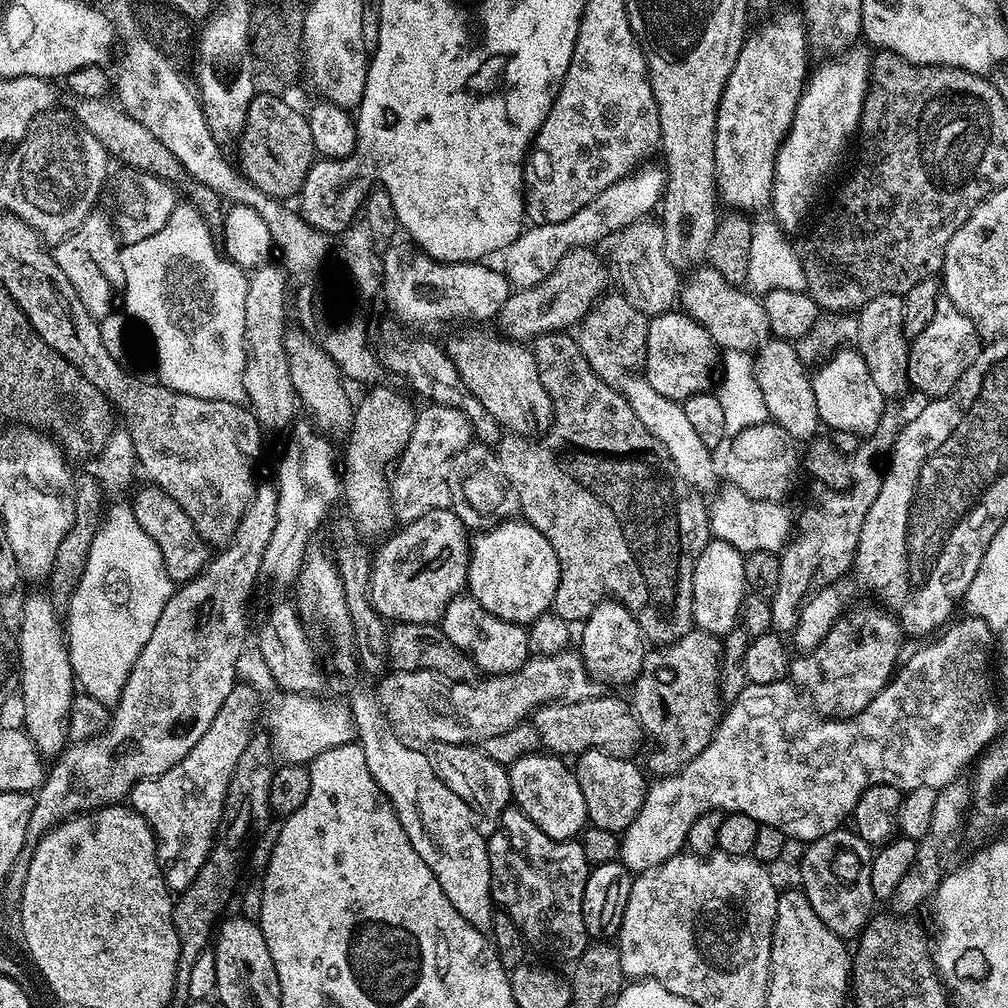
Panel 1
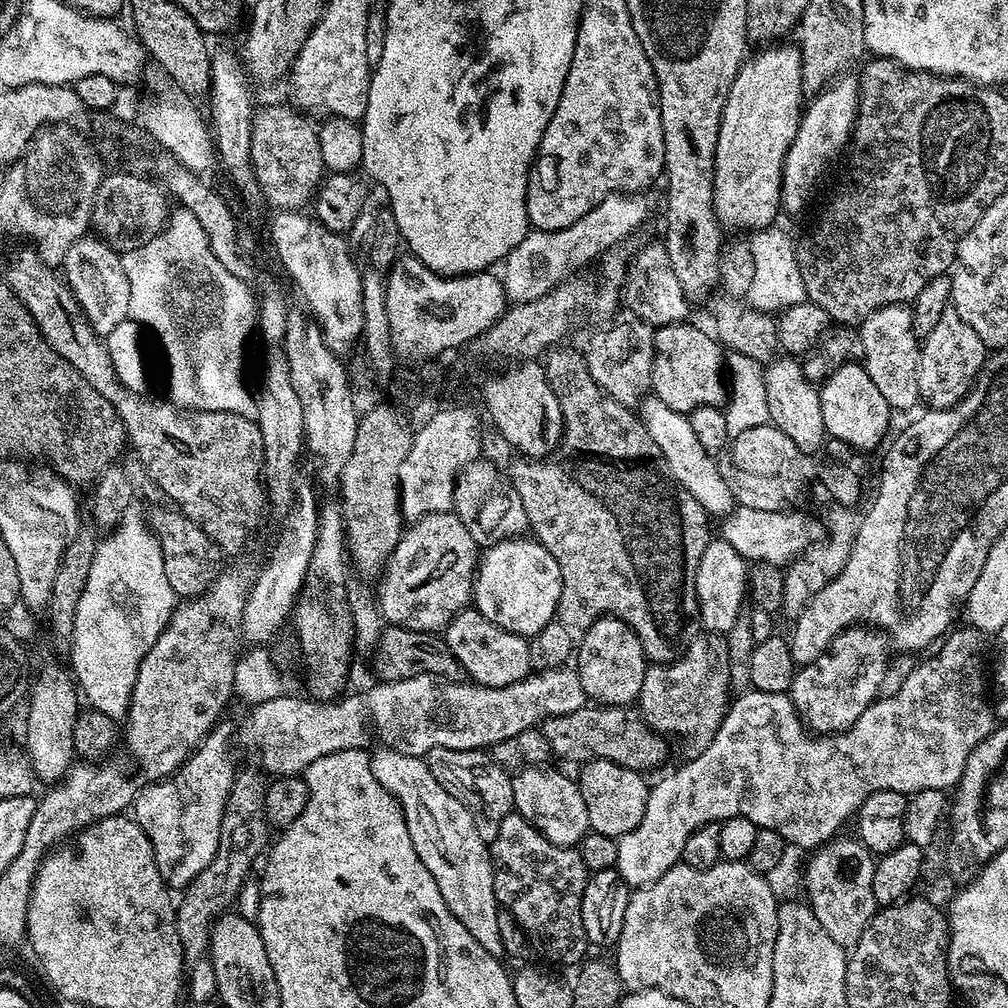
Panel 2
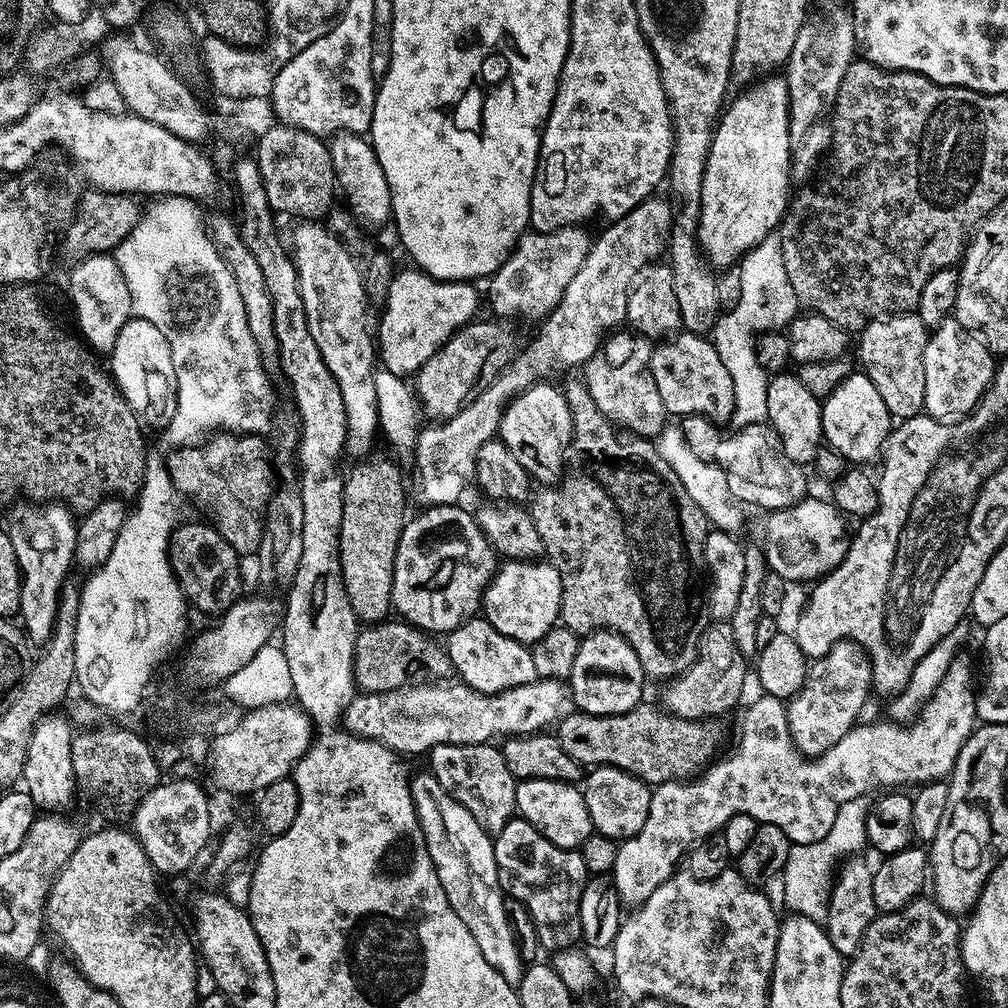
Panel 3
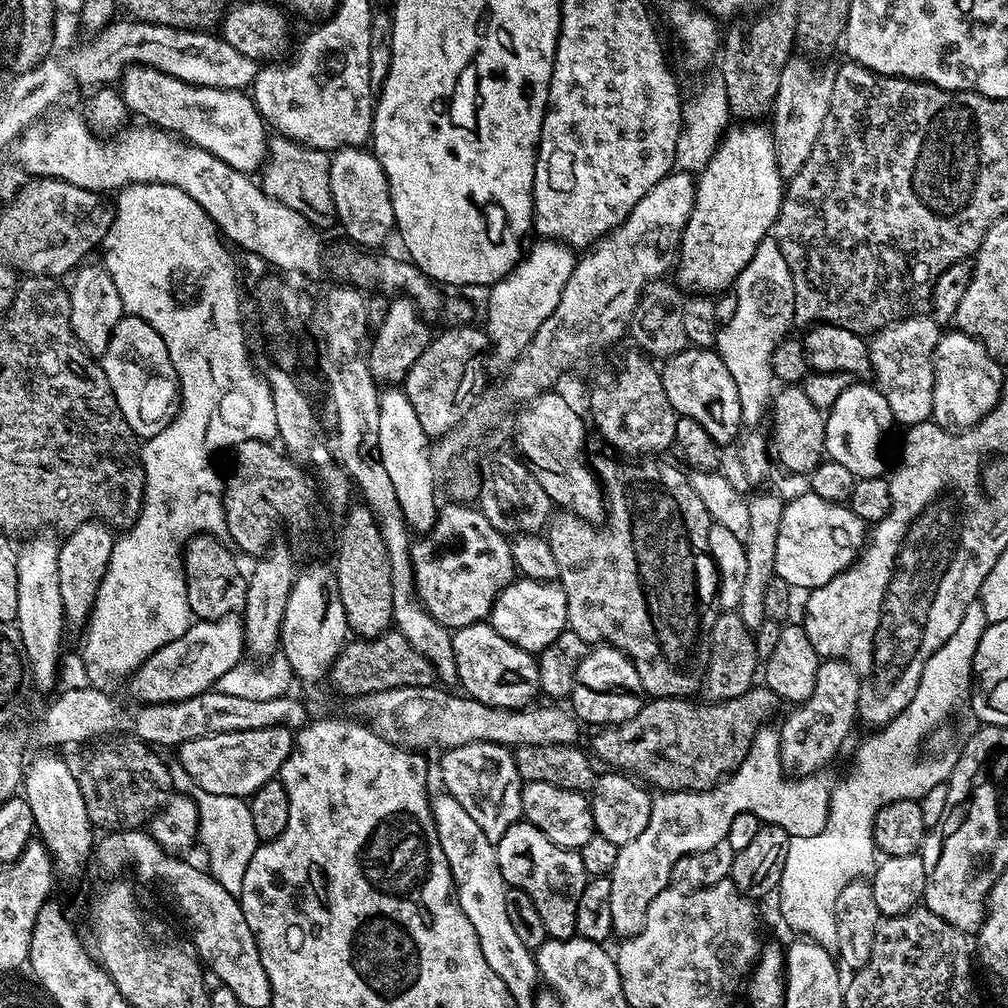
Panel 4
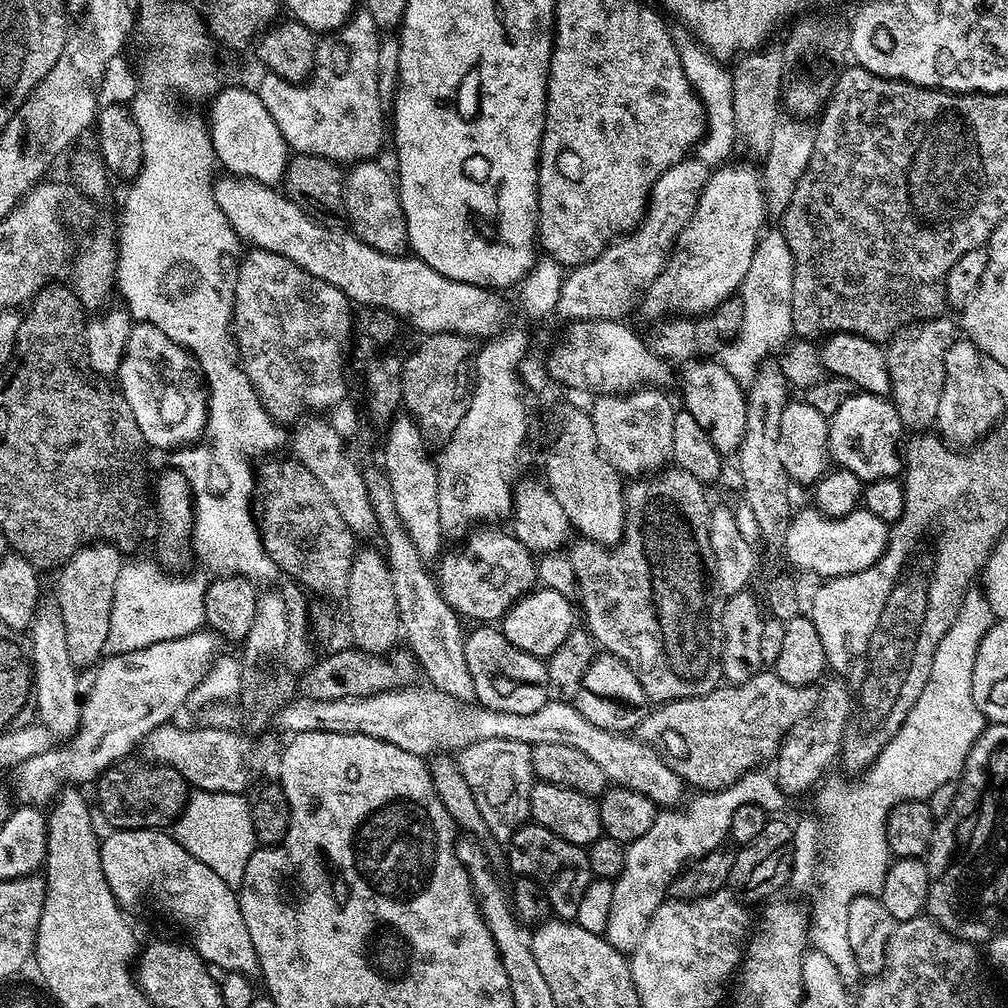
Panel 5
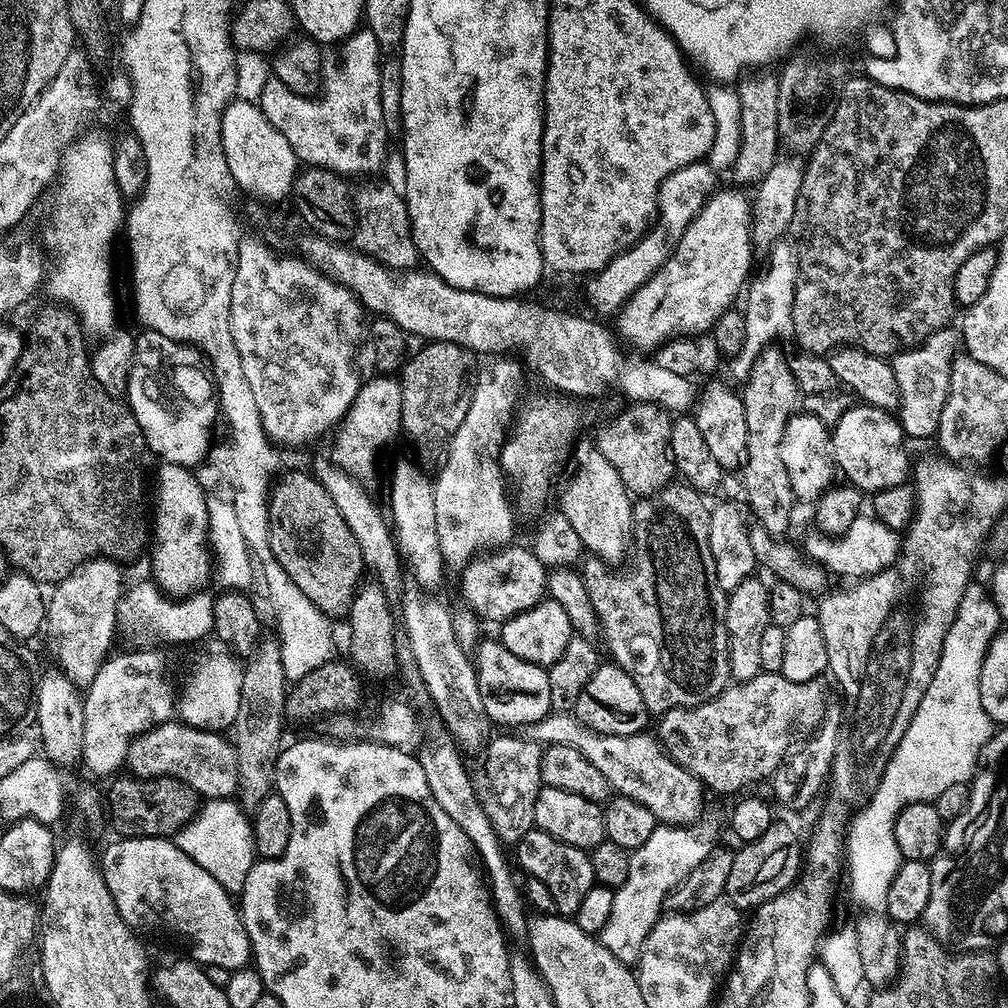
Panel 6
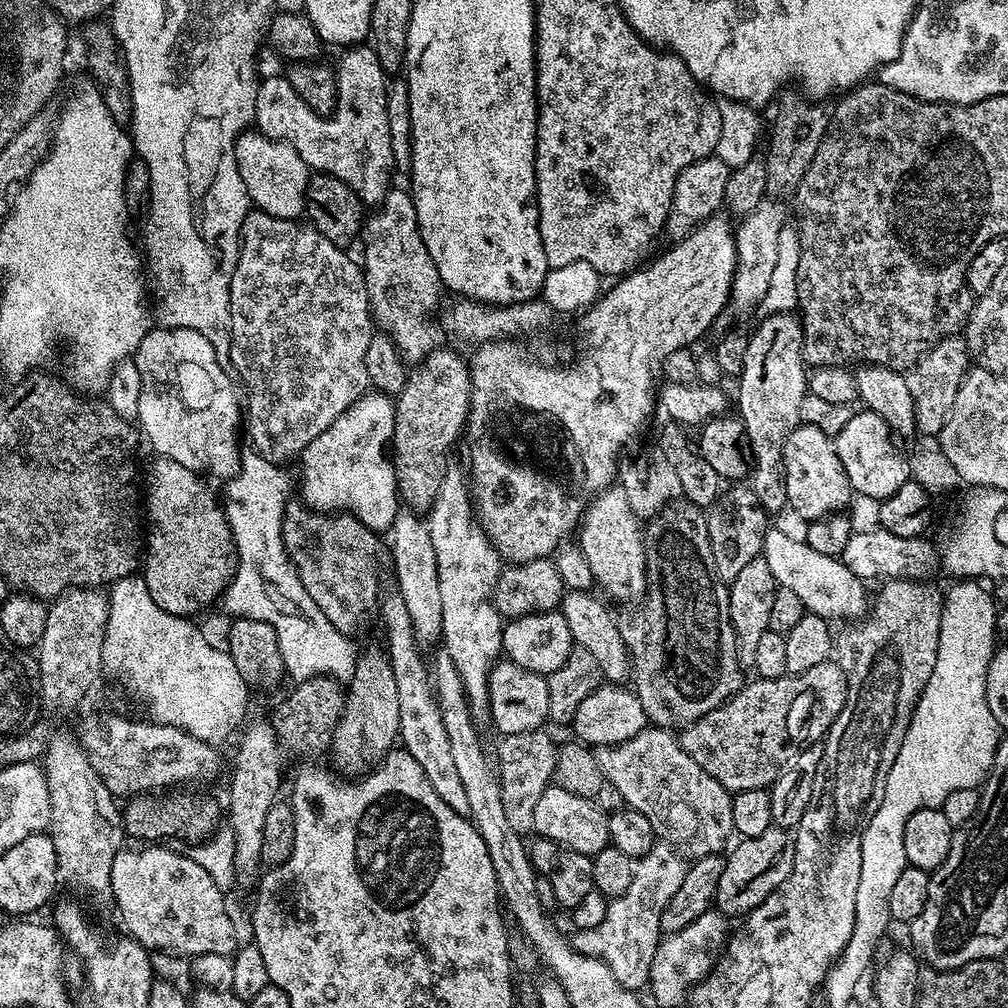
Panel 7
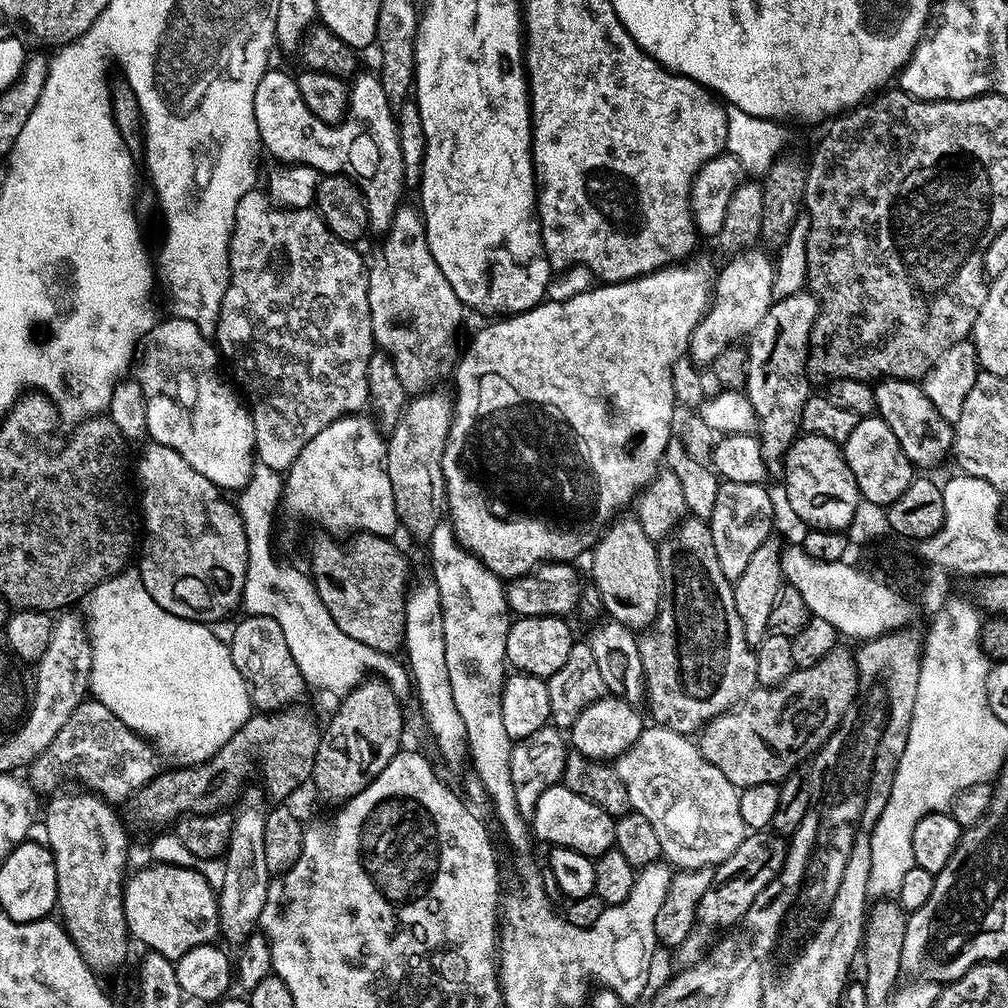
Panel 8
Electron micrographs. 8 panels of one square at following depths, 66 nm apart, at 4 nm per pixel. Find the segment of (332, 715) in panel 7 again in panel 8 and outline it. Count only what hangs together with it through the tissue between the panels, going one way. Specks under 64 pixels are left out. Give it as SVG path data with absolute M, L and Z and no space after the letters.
M289 706L286 708L281 708L279 712L275 714L253 714L248 717L248 721L239 728L238 731L234 734L234 738L230 738L230 742L226 742L226 746L222 746L222 750L218 750L213 756L210 757L207 762L198 764L195 766L176 766L173 767L171 770L173 772L164 772L161 771L157 776L150 781L149 784L146 786L142 786L139 788L136 793L129 797L126 801L126 809L128 808L128 816L127 819L131 821L133 820L134 823L137 824L138 827L144 828L160 828L156 830L164 830L167 826L175 825L176 821L179 820L181 816L189 816L191 814L194 815L202 815L207 812L219 812L221 810L227 809L229 806L228 804L232 804L235 802L236 799L240 796L240 791L244 788L244 783L248 780L248 771L251 770L252 767L257 764L260 767L260 776L264 779L264 788L268 791L268 796L272 799L272 802L284 802L288 795L291 792L296 792L299 790L300 787L303 786L305 783L306 785L311 781L312 778L312 771L314 770L314 758L318 754L318 742L320 741L320 734L322 731L322 724L321 721L316 721L316 716L314 713L311 712L310 709L304 708L305 706Z

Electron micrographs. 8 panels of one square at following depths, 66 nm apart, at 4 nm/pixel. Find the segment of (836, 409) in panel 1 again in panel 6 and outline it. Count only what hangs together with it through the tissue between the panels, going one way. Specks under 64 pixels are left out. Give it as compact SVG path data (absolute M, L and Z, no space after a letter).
M863 402L853 403L850 410L830 432L830 447L835 467L849 485L864 494L875 494L890 486L905 483L910 476L908 452L904 449L904 428L893 413Z

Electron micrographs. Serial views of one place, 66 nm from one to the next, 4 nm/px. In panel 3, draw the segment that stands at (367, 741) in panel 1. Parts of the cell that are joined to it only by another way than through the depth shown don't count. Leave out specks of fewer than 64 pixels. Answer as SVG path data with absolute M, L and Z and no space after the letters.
M424 770L417 776L413 775L410 787L412 801L416 807L416 817L420 819L420 835L424 838L424 845L428 847L432 864L436 867L438 880L442 882L442 890L446 890L446 898L450 902L454 914L458 914L458 918L462 918L466 930L470 930L470 934L474 934L474 942L478 942L478 950L482 950L486 962L490 962L490 966L494 966L494 970L498 970L498 974L502 974L502 978L506 978L506 982L510 982L514 986L518 985L524 976L526 963L520 956L512 923L504 905L506 897L498 882L498 866L494 858L493 837L476 821L474 814L470 814L470 810L466 810L466 806L459 804L440 785L438 778L433 776L431 771Z

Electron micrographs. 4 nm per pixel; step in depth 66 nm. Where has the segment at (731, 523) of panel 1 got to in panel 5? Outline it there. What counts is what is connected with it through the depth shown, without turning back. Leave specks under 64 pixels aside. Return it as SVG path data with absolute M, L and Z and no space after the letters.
M808 506L788 521L782 547L785 558L800 572L813 572L819 578L849 576L878 563L888 544L889 531L889 525L874 518L863 506L838 519L827 519L815 507Z

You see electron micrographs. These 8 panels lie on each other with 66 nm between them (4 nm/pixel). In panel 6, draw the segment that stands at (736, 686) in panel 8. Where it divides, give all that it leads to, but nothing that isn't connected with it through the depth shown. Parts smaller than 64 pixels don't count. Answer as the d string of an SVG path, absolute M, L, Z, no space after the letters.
M673 482L667 484L663 490L654 493L652 496L645 496L643 498L637 499L632 506L632 544L634 545L634 555L631 557L633 572L620 572L624 570L610 570L609 565L605 564L604 561L595 558L588 558L583 561L582 564L582 577L586 586L586 594L590 594L590 602L594 606L596 611L596 617L600 619L600 629L602 631L603 639L606 638L608 642L608 648L612 651L611 659L615 663L620 665L622 670L626 670L626 674L630 674L630 678L634 678L634 686L638 686L638 691L642 694L642 702L646 702L649 713L652 714L663 714L674 710L675 708L697 708L699 704L705 704L710 702L718 694L722 694L725 688L728 687L730 681L732 680L732 667L730 666L730 650L728 649L728 631L726 630L726 606L728 601L726 599L726 594L722 590L722 586L718 586L718 578L714 574L714 554L710 554L710 508L706 503L704 505L705 497L701 493L697 492L696 489L691 488L689 484L683 482Z

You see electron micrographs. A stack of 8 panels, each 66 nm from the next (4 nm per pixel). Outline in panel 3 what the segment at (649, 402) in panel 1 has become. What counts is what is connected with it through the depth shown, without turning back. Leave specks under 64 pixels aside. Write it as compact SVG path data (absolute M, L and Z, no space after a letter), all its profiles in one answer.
M665 425L663 431L657 436L655 448L659 456L670 466L672 472L677 474L678 480L686 489L686 494L697 503L698 508L709 520L709 523L717 530L728 532L732 535L740 533L744 524L745 505L741 503L738 497L731 493L730 486L727 485L725 472L720 468L719 463L708 463L694 452L692 447L686 442L679 425Z

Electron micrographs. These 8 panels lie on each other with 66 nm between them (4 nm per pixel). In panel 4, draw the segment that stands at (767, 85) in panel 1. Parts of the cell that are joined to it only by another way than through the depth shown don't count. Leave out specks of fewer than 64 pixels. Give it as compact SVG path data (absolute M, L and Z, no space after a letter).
M744 122L736 126L740 128L733 127L731 130L725 132L724 138L720 141L719 147L716 148L715 154L710 158L710 162L705 166L704 171L699 173L696 182L694 210L688 215L688 225L684 227L684 236L680 239L680 250L678 253L678 269L680 268L680 282L678 281L678 284L685 293L688 291L688 294L720 294L725 290L731 289L742 274L744 267L754 258L759 244L767 239L776 227L776 219L784 201L786 180L785 177L781 176L780 167L776 161L776 139L772 134L772 129L765 125L763 128L762 125L763 123L760 122Z

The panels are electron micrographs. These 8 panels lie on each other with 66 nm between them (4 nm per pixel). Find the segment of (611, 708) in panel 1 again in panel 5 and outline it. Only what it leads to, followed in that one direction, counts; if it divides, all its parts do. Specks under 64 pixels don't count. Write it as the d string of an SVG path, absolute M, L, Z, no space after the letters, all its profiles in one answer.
M762 670L745 684L717 686L713 692L689 700L669 700L667 704L653 707L645 715L642 736L655 746L670 767L680 775L687 785L704 792L718 792L738 782L747 772L771 761L780 748L780 743L797 726L803 725L816 708L815 687L799 688L782 682L775 671Z

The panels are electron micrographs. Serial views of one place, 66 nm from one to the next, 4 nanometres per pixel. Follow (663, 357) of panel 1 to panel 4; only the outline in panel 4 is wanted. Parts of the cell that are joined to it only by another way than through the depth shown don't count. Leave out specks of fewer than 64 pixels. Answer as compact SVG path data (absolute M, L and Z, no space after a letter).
M689 346L681 353L667 357L663 364L659 369L662 390L666 390L666 398L670 398L670 406L674 406L677 417L694 418L694 422L710 434L712 441L721 446L727 446L736 435L741 435L743 418L738 389L715 350L706 346Z

